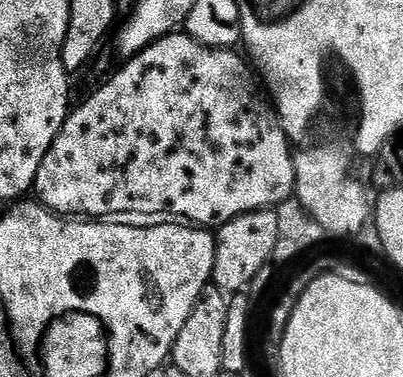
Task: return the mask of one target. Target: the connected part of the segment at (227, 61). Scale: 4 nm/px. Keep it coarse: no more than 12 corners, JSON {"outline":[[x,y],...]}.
{"outline":[[156,40],[73,107],[33,193],[199,228],[295,197],[237,49]]}

